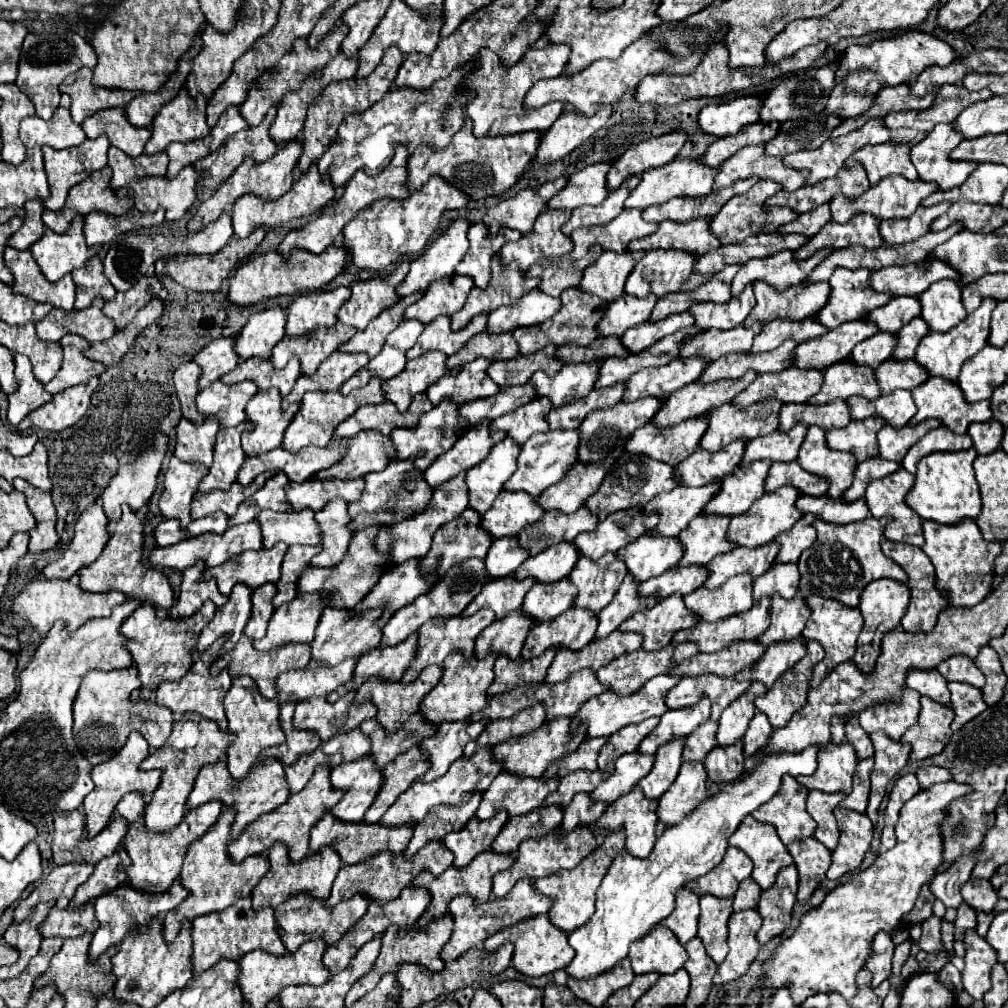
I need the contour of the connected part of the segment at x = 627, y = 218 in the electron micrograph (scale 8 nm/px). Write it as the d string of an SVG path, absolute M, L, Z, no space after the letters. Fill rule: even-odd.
M624 209L618 219L612 219L602 227L582 227L578 231L572 231L572 257L582 259L592 245L602 245L604 249L622 253L632 239L652 235L656 229L658 223L646 223L642 219L642 209Z

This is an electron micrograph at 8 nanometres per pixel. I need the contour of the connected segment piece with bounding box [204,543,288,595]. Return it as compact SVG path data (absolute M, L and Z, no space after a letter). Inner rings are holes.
M276 543L272 549L244 551L226 563L206 571L204 579L214 577L218 589L230 595L236 583L246 583L248 587L260 587L264 583L276 583L280 579L280 565L288 551L286 543Z

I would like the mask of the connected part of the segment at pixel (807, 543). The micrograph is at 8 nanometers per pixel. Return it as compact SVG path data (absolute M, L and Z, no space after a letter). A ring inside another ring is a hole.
M800 519L798 523L794 523L790 531L786 531L786 535L778 535L778 543L782 547L776 557L776 563L796 563L800 553L812 547L814 541L816 541L816 531L812 523L806 519Z

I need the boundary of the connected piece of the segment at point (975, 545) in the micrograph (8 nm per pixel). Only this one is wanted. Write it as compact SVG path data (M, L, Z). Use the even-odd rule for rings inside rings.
M962 519L962 523L954 523L954 525L940 525L940 523L930 523L924 521L924 537L926 543L922 547L922 551L930 557L930 561L936 567L936 585L938 589L948 597L950 605L956 607L972 607L976 603L980 603L986 595L990 595L994 591L994 559L1000 555L1000 543L998 541L990 541L986 543L986 539L980 535L980 529L976 525L976 521L972 519Z

